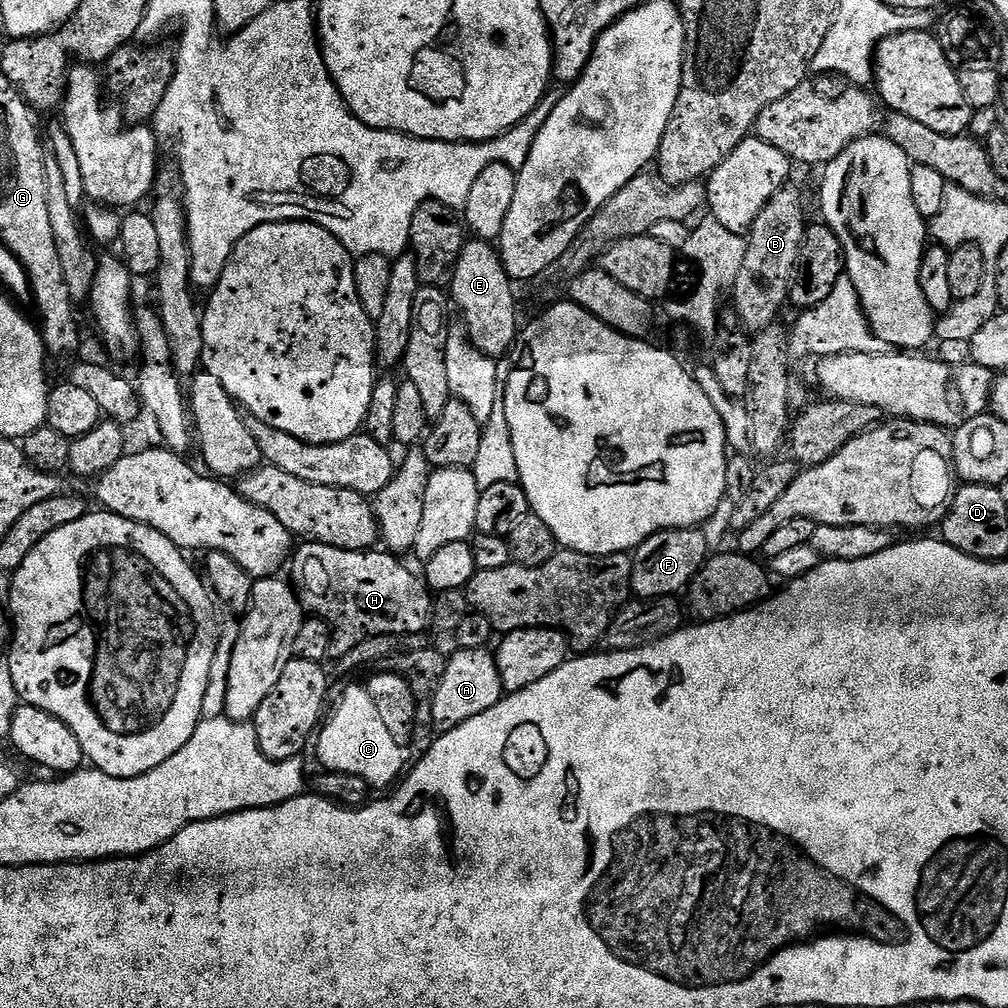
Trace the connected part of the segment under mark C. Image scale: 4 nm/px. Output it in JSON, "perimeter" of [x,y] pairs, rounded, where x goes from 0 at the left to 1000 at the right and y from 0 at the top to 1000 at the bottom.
{"perimeter":[[[348,680],[341,683],[341,690],[327,716],[325,715],[318,721],[313,732],[313,748],[316,756],[326,765],[334,769],[344,769],[358,771],[364,775],[366,781],[370,783],[381,782],[387,779],[391,773],[396,773],[401,762],[397,754],[401,751],[396,745],[388,726],[385,725],[379,711],[374,703],[369,702],[365,691],[360,690],[359,687],[353,687]]]}

